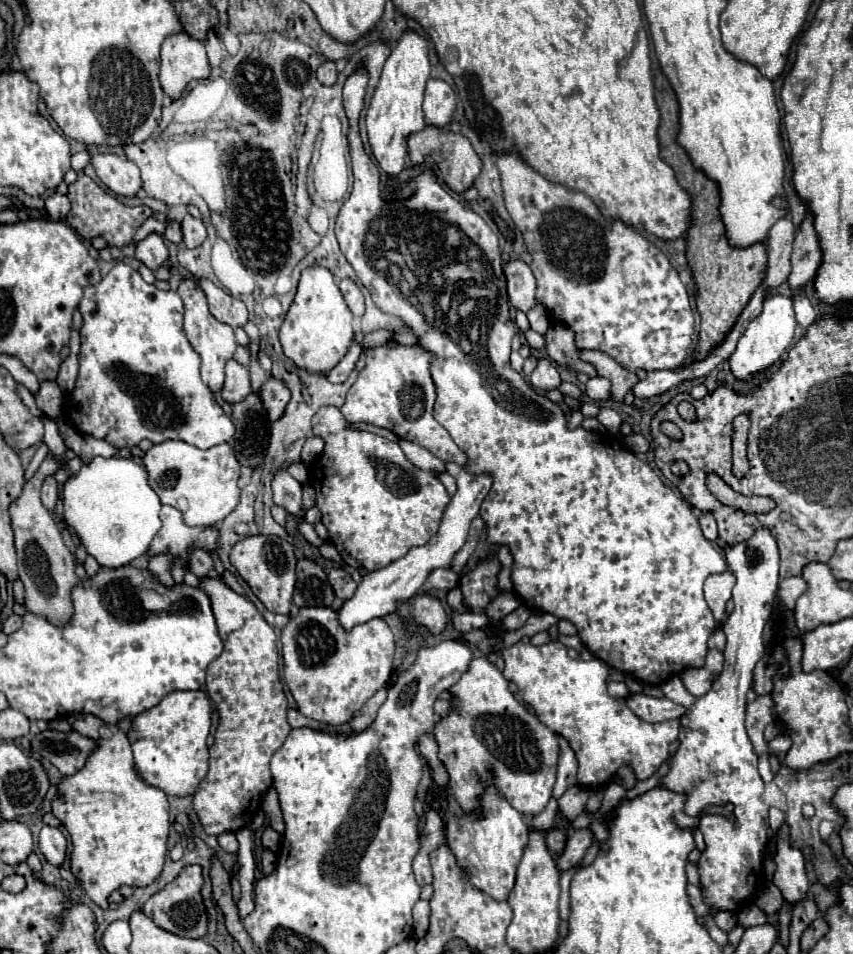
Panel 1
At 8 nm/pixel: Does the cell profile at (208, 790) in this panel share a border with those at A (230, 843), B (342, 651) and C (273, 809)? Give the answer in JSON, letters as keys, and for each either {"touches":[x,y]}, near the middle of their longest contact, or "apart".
{"A":{"touches":[226,832]},"B":{"touches":[282,680]},"C":{"touches":[264,795]}}

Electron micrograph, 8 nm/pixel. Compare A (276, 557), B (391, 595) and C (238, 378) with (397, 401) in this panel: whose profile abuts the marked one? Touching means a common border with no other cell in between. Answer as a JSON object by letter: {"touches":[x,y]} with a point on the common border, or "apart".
{"A":"apart","B":{"touches":[455,463]},"C":"apart"}

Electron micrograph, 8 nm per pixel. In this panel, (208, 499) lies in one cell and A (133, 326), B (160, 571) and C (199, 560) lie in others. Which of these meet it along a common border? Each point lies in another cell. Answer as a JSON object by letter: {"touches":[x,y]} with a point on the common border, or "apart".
{"A":{"touches":[190,443]},"B":"apart","C":"apart"}

